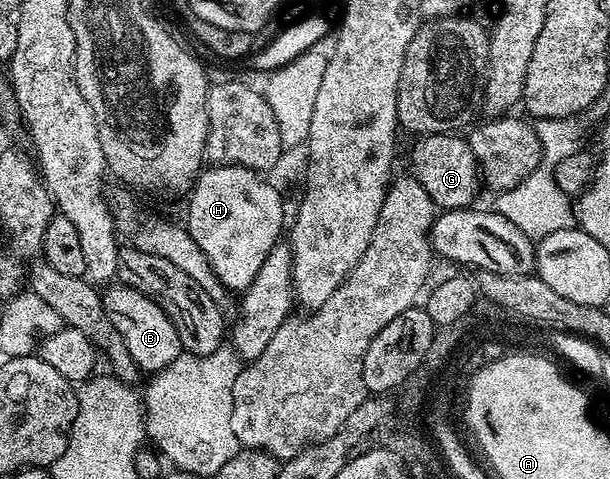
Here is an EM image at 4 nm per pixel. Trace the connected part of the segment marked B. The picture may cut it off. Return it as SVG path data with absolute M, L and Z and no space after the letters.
M114 282L101 293L101 297L112 326L120 330L124 338L124 346L128 346L132 360L143 373L163 372L184 352L180 338L176 334L176 326L172 326L168 314L164 314L162 307L152 298L148 298L148 294L127 284Z

